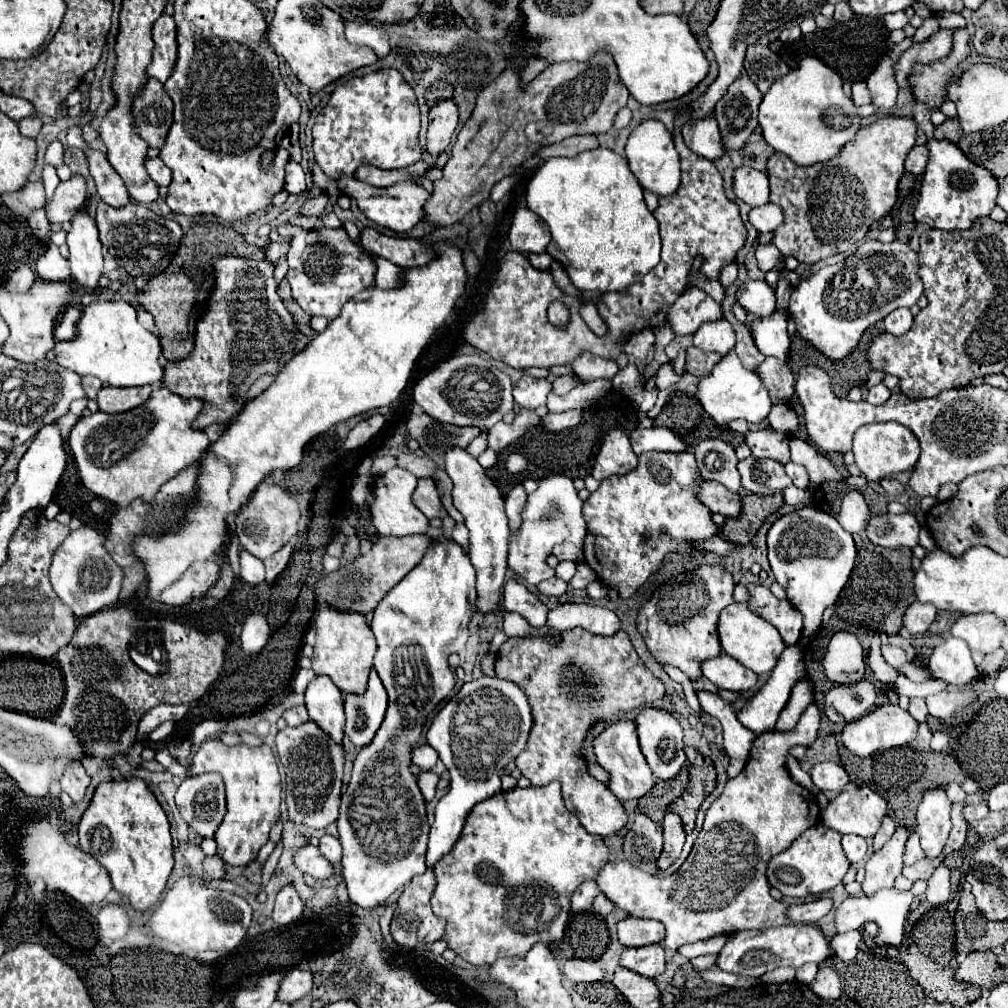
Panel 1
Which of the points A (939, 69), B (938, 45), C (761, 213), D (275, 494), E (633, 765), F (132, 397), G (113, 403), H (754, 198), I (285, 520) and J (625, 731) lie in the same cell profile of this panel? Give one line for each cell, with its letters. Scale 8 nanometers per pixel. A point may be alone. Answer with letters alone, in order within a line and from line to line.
A
B
C
D I
E J
F G
H

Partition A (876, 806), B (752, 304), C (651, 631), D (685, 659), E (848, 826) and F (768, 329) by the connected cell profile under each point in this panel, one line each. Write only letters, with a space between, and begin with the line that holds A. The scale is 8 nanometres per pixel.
A E
B
C D
F

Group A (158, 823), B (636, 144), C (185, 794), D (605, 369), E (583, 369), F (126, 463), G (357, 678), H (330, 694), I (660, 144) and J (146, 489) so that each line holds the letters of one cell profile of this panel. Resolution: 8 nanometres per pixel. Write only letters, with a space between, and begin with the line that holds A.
A
B I
C
D E
F J
G
H

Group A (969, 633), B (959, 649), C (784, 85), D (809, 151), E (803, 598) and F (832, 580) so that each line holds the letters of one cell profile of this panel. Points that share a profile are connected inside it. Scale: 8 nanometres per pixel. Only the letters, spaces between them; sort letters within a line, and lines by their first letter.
A
B
C D
E F

